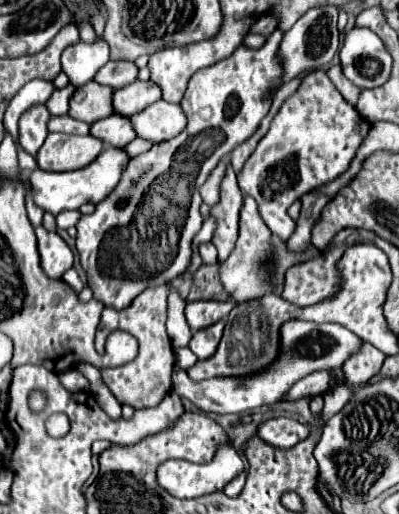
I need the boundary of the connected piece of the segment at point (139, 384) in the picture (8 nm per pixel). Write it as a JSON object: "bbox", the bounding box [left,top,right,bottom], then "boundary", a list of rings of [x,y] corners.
{"bbox":[95,285,175,409],"boundary":[[[167,285],[147,287],[123,311],[117,311],[113,307],[105,307],[103,315],[101,315],[101,323],[97,327],[95,349],[97,349],[99,355],[105,353],[105,349],[103,349],[105,339],[115,329],[127,331],[127,333],[135,335],[135,339],[139,341],[139,355],[131,363],[121,365],[121,367],[103,367],[103,369],[99,369],[101,381],[109,387],[109,391],[115,395],[115,399],[119,403],[129,403],[135,409],[153,407],[171,391],[171,369],[173,369],[175,361],[173,361],[173,349],[171,349],[169,335],[165,333],[167,293],[169,293]]]}

